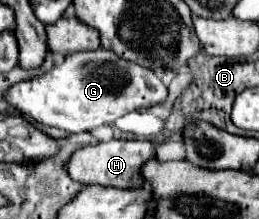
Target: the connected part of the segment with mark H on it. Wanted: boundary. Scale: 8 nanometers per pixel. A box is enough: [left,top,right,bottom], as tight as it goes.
[67,139,159,189]

